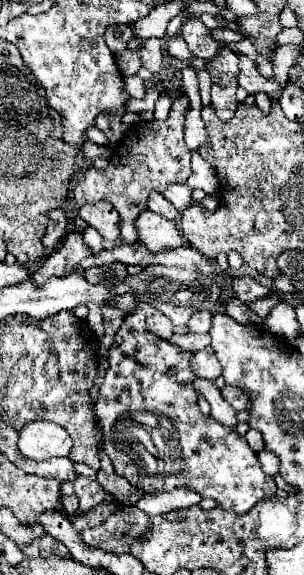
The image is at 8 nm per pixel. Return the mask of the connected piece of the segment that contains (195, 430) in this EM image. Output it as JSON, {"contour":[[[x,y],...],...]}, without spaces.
{"contour":[[[142,309],[130,313],[114,335],[114,343],[108,351],[110,369],[98,387],[98,399],[94,405],[102,425],[102,445],[112,459],[116,473],[146,493],[162,493],[176,487],[186,487],[198,491],[202,499],[214,499],[224,511],[242,515],[250,511],[256,501],[274,497],[276,485],[274,479],[262,471],[256,453],[250,449],[242,435],[222,425],[214,417],[200,413],[194,391],[196,373],[190,361],[192,355],[194,353],[182,351],[178,345],[150,333],[144,325]]]}

